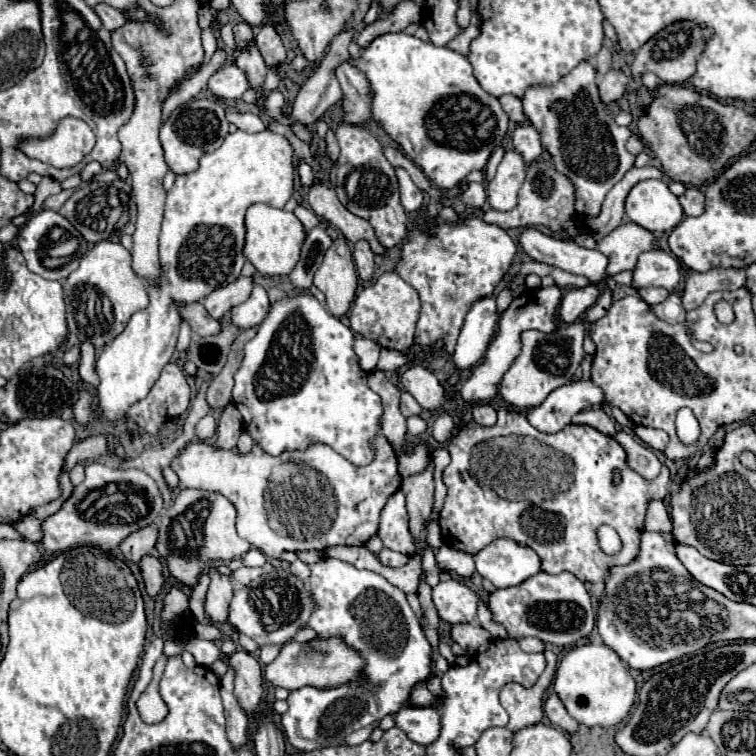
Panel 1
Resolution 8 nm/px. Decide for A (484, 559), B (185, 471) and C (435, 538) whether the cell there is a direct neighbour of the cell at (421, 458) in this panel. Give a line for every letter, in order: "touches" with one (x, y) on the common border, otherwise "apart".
A: apart
B: touches (397, 468)
C: apart

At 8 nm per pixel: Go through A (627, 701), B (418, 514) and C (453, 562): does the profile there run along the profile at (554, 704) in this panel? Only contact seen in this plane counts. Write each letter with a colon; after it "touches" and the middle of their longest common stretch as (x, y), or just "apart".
A: touches (565, 707)
B: apart
C: apart

